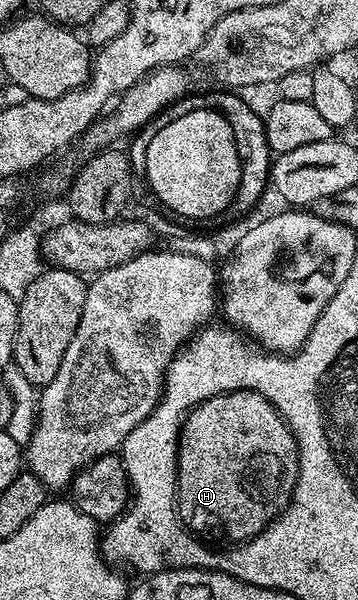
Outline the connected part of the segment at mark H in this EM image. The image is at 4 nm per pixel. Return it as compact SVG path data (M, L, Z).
M225 392L216 394L213 398L201 402L196 408L191 409L183 419L183 428L179 432L177 470L179 471L177 507L183 527L203 538L212 536L215 540L231 538L233 542L242 542L244 540L251 540L261 530L268 528L287 509L287 504L291 500L291 495L297 482L297 474L299 473L299 447L295 441L295 436L291 433L290 426L283 420L283 415L261 394L256 392Z

